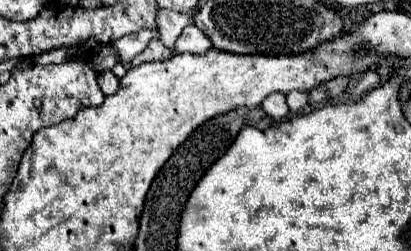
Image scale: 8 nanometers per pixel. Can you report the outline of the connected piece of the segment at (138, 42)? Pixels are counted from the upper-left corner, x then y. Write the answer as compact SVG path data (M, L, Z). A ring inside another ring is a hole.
M138 31L136 35L124 35L124 39L118 39L114 43L114 47L120 53L120 59L124 63L124 61L130 61L132 57L136 57L138 53L142 53L146 49L148 41L152 41L152 39L160 39L160 33L158 31Z

